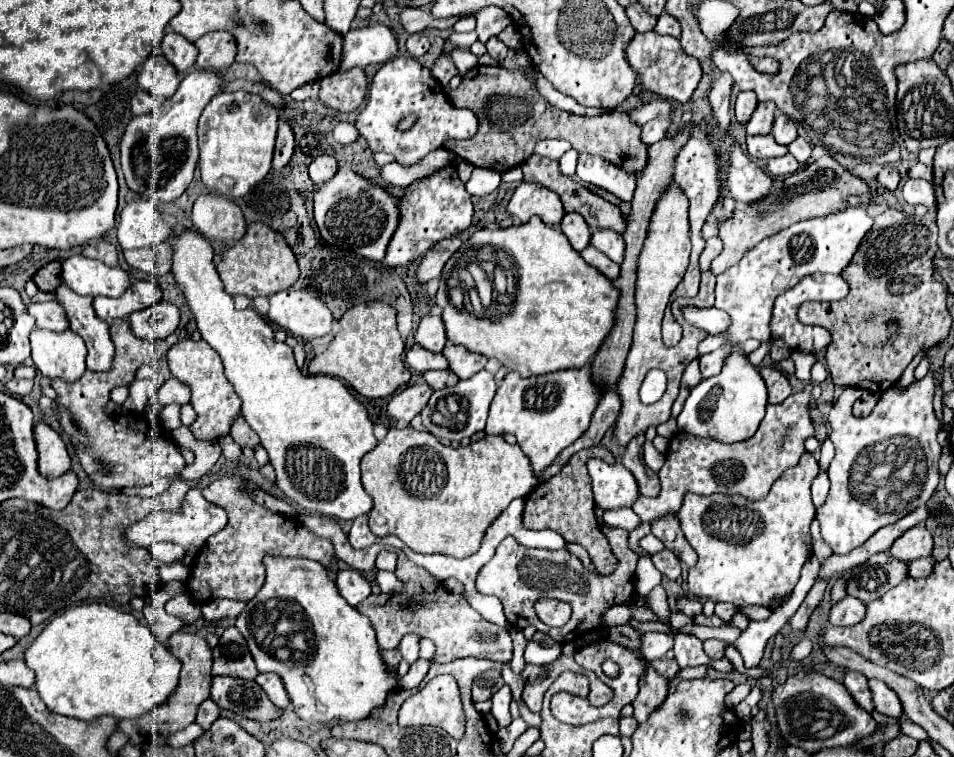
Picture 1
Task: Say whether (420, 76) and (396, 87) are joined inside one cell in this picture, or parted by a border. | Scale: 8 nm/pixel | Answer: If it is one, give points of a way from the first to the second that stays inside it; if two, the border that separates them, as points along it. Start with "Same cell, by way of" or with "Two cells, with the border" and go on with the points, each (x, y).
Same cell, by way of (406, 78)

